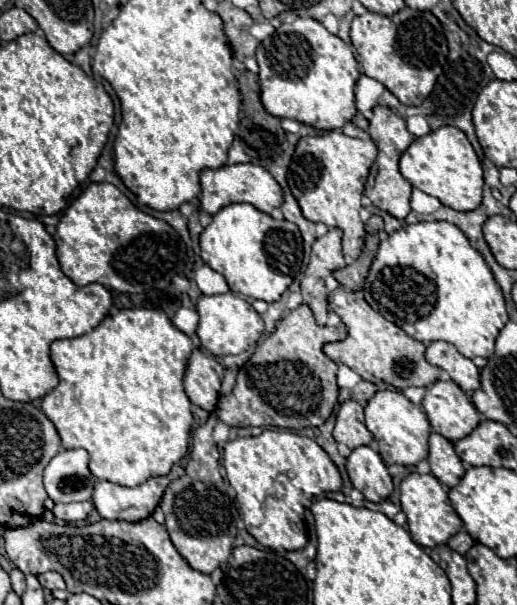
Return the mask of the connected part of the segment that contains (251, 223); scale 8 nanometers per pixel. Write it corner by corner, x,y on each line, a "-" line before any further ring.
232,203
220,209
200,235
202,259
222,273
234,293
250,299
278,301
302,267
302,237
294,223
276,221
248,203

